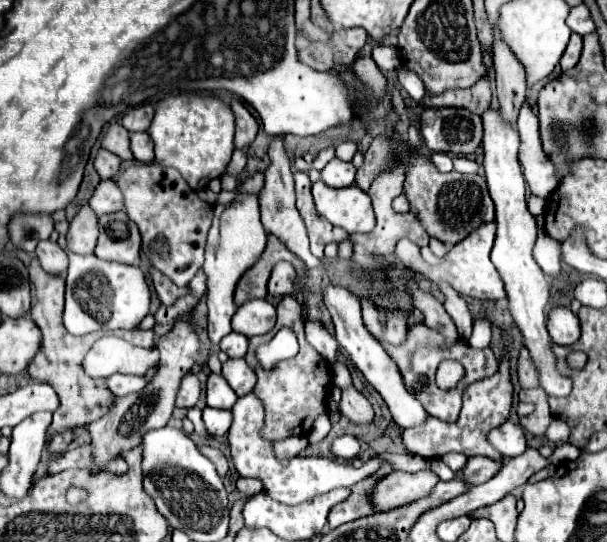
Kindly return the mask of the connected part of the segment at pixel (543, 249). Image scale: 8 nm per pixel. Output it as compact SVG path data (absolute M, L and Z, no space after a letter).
M544 229L538 231L538 241L534 245L534 259L546 275L556 277L560 273L560 243L548 237Z

